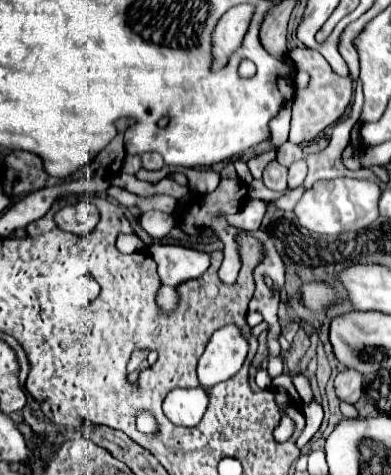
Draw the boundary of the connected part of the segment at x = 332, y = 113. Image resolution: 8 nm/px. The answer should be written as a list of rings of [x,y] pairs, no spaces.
[[[293,48],[289,52],[291,60],[295,62],[297,68],[309,72],[311,82],[305,90],[297,90],[295,94],[295,102],[293,102],[293,118],[291,118],[291,132],[289,132],[289,142],[293,144],[303,144],[303,142],[311,142],[317,134],[321,134],[327,126],[335,124],[343,112],[347,110],[347,106],[351,104],[351,80],[343,78],[339,74],[335,74],[329,66],[329,62],[311,48]]]

